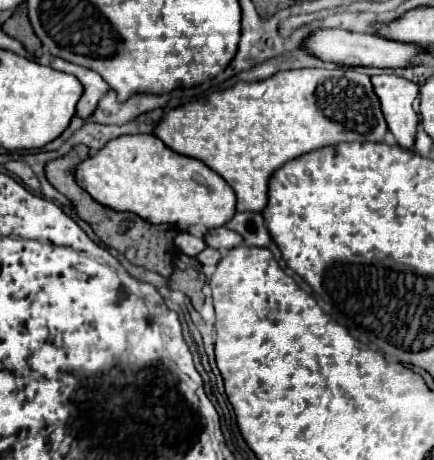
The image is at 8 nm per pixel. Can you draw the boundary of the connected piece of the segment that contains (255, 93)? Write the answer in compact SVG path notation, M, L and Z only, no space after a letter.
M290 69L278 71L262 81L238 81L236 85L214 91L206 101L180 105L158 121L154 135L160 137L172 151L194 157L218 173L236 193L236 211L256 211L266 207L268 179L286 161L300 157L318 147L342 141L382 141L388 131L380 101L372 89L370 77L354 69Z

